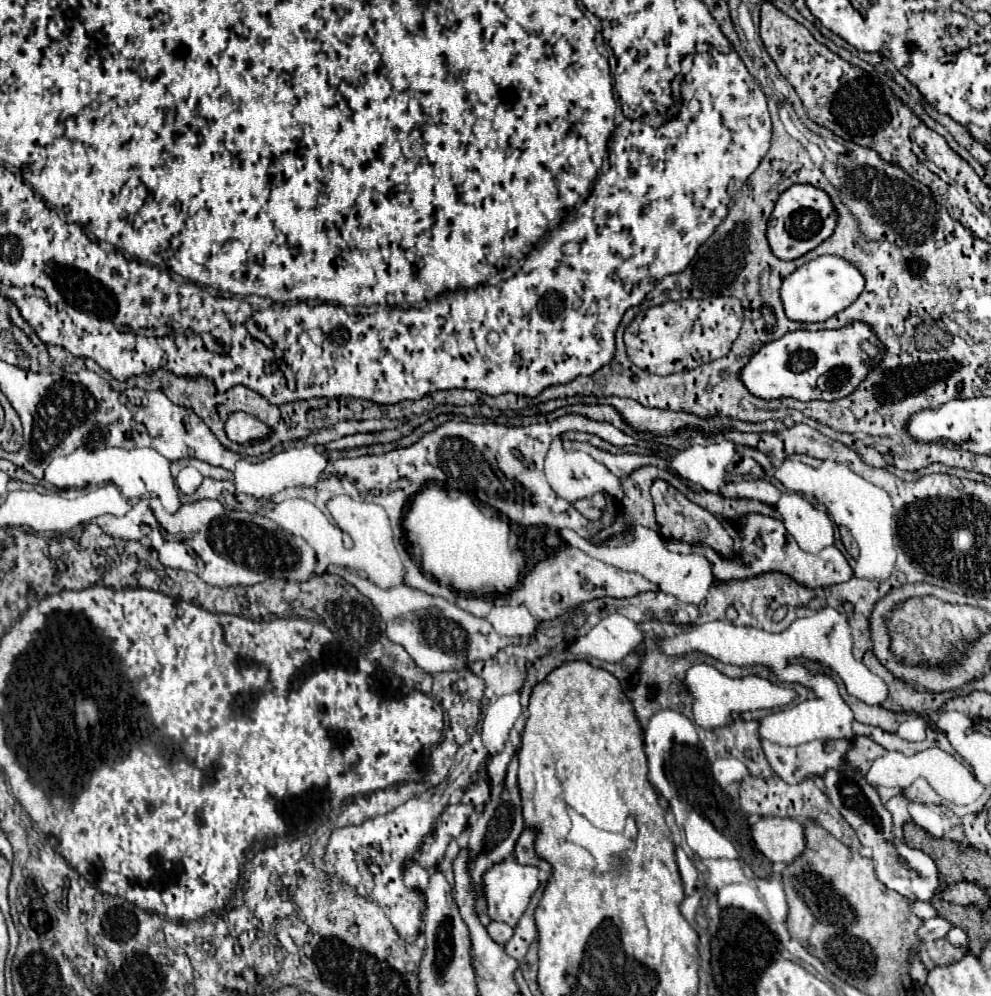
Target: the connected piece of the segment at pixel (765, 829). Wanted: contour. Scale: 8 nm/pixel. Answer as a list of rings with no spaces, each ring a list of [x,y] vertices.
[[[762,817],[750,827],[760,853],[774,863],[792,863],[804,851],[804,829],[794,819]]]

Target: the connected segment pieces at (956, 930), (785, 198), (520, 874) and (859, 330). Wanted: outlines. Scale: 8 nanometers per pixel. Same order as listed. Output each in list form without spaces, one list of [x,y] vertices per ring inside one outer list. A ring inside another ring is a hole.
[[[952,927],[952,929],[948,931],[946,939],[948,939],[950,943],[954,943],[954,945],[962,945],[962,947],[968,947],[968,937],[966,937],[966,933],[964,933],[960,927]]]
[[[792,185],[780,195],[772,211],[772,219],[768,221],[768,243],[772,247],[772,253],[784,261],[798,259],[826,241],[834,233],[836,221],[838,213],[830,197],[822,189],[814,185]]]
[[[508,855],[500,863],[494,863],[490,869],[484,871],[482,875],[482,895],[486,899],[486,909],[488,917],[494,921],[504,921],[508,925],[516,925],[526,911],[530,897],[538,889],[538,869],[532,865],[520,865],[514,855]]]
[[[854,321],[840,329],[806,331],[798,329],[784,337],[766,343],[742,369],[742,383],[746,389],[762,399],[794,397],[800,401],[834,401],[842,399],[858,389],[866,381],[870,367],[866,365],[866,351],[862,343],[878,343],[878,335],[868,323]]]

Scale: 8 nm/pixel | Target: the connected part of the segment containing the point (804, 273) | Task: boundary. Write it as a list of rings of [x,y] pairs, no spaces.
[[[822,255],[802,267],[798,267],[788,279],[782,281],[782,303],[788,319],[802,323],[826,321],[834,313],[850,307],[858,295],[864,291],[864,275],[850,261],[836,255]]]

